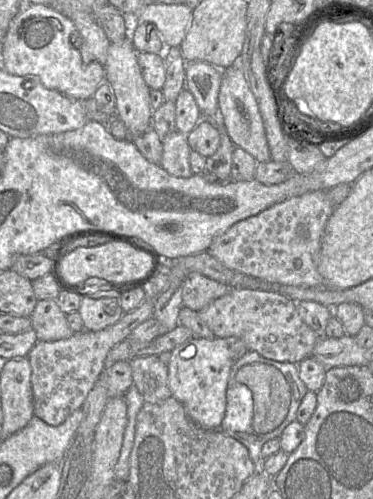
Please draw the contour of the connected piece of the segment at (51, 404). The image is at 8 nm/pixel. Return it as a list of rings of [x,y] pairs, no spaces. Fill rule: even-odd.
[[[146,298],[136,309],[124,313],[114,325],[99,331],[83,330],[74,333],[71,337],[57,341],[38,341],[30,350],[27,357],[31,365],[31,385],[34,401],[34,415],[51,426],[58,426],[73,413],[81,409],[87,395],[105,369],[107,353],[118,343],[129,337],[130,333],[142,322],[153,315],[155,298]]]

